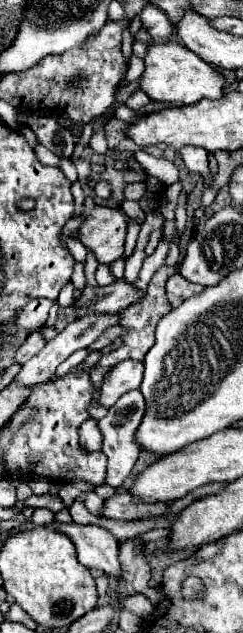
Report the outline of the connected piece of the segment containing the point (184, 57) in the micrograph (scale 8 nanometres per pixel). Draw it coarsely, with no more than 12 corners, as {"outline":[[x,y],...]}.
{"outline":[[179,42],[151,44],[139,90],[191,106],[223,96],[223,76]]}

